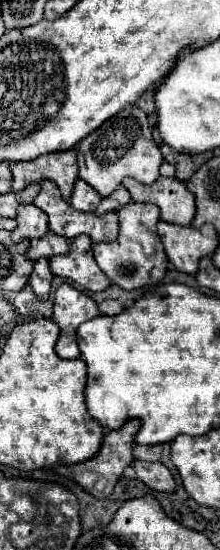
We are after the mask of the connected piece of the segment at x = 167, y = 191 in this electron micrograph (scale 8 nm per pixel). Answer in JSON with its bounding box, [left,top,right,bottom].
[123,176,195,226]

